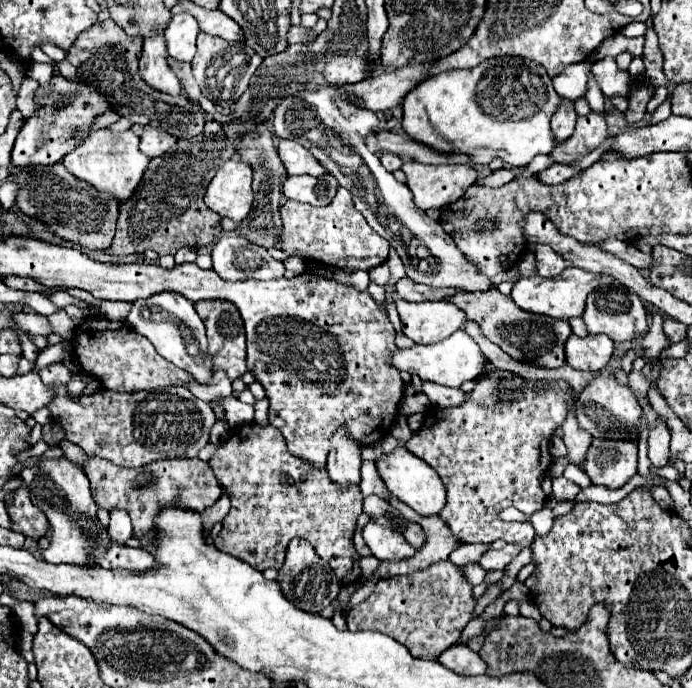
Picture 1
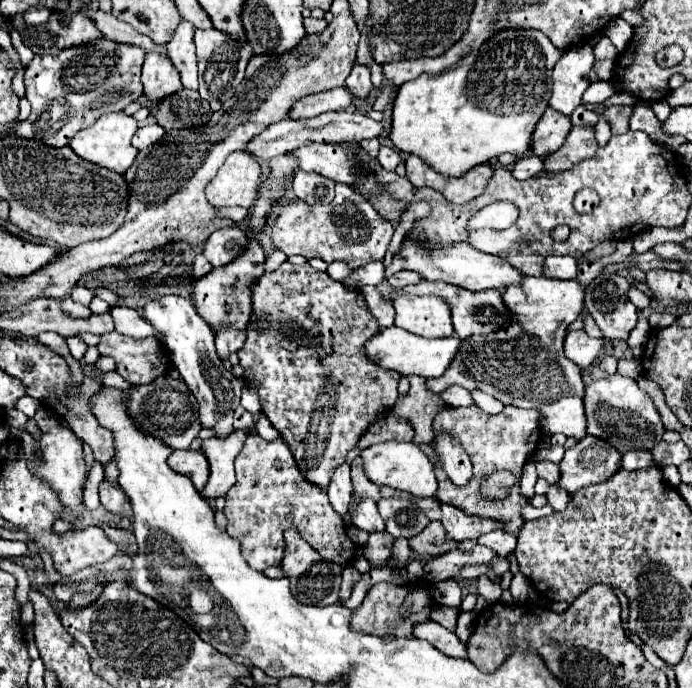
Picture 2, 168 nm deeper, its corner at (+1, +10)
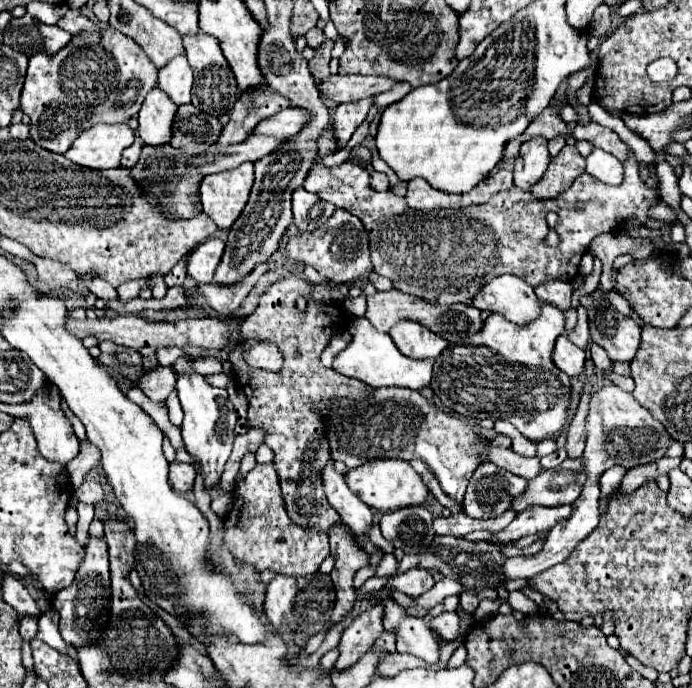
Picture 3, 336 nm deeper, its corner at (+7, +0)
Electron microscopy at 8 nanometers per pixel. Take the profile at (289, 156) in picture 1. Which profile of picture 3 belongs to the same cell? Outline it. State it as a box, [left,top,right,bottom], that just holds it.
[304,150,666,304]

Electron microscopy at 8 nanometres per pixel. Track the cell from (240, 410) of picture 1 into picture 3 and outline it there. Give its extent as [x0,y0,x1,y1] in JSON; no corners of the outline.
[174,354,236,486]

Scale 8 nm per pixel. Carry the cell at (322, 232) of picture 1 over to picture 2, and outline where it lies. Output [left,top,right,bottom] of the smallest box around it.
[272,184,392,270]

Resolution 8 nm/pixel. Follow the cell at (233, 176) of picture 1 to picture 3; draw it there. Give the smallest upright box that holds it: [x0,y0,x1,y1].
[200,162,254,228]

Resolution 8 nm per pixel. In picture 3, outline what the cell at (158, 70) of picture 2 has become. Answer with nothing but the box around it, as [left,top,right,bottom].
[138,88,176,144]

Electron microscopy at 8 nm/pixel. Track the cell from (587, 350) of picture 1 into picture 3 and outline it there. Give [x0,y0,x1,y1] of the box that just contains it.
[552,334,586,376]

